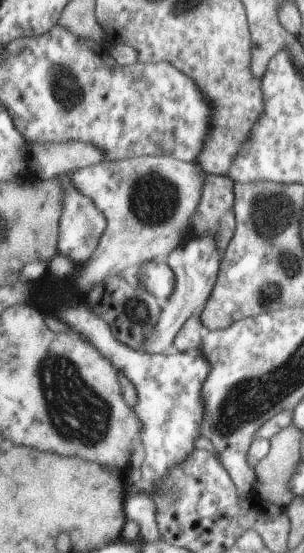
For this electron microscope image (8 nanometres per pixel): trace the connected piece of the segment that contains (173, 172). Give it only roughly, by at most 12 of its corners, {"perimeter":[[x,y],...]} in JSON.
{"perimeter":[[171,156],[103,161],[71,181],[107,219],[72,292],[184,240],[205,172]]}

